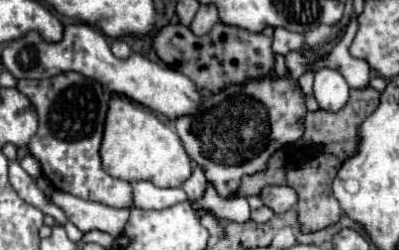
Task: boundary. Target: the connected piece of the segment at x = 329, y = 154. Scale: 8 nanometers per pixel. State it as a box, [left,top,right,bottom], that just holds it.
[239,87,381,231]

